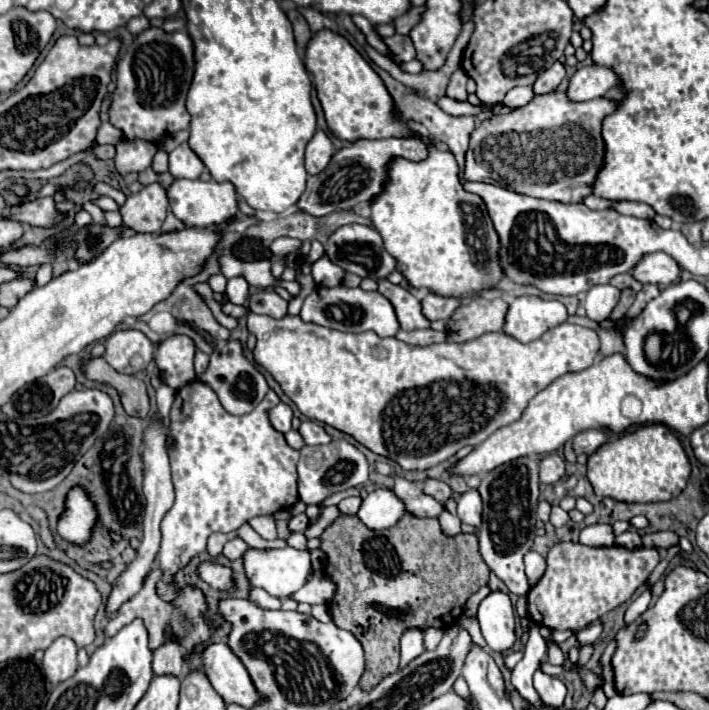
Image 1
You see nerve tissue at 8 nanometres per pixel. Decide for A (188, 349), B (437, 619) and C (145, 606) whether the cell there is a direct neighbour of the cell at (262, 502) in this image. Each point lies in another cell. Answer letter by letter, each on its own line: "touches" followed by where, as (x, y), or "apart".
A: touches (186, 384)
B: apart
C: touches (157, 591)

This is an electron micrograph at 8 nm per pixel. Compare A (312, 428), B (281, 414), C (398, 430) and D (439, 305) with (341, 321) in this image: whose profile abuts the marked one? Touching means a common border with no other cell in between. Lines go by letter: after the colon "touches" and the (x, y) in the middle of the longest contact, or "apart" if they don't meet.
A: apart
B: apart
C: touches (344, 331)
D: apart

